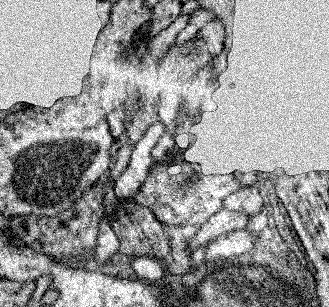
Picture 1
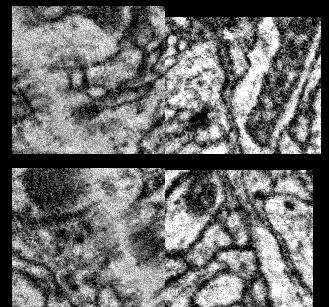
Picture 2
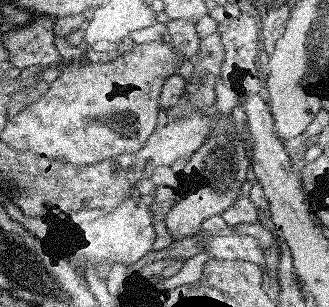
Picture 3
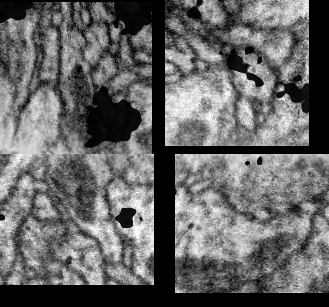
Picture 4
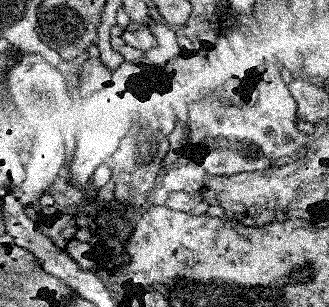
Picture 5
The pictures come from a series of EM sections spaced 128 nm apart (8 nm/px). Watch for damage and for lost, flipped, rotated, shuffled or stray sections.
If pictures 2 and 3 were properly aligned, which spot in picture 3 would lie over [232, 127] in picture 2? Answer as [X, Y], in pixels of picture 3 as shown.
[275, 90]

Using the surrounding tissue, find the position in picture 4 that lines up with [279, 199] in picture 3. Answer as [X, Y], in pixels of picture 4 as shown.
[4, 175]

